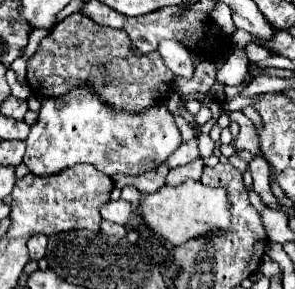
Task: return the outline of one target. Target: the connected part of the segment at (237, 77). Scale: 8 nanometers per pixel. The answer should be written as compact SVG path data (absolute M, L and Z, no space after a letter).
M234 49L227 59L224 65L217 70L216 79L229 86L241 84L249 67L245 51Z

